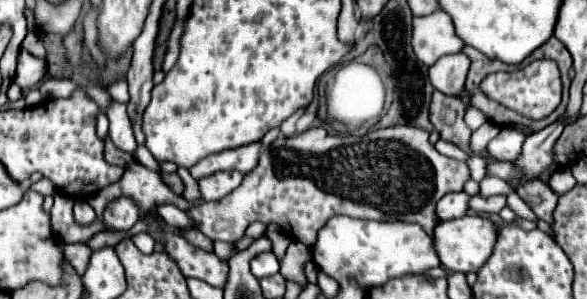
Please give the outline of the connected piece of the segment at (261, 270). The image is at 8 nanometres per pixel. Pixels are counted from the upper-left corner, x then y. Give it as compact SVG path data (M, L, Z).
M261 253L261 255L253 257L251 259L251 273L257 279L263 279L263 277L279 273L279 261L277 261L277 257L273 253Z

